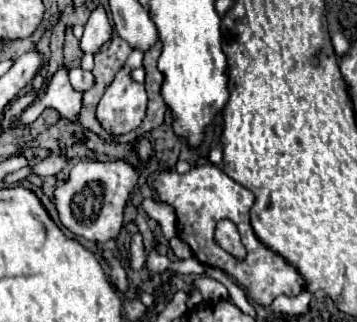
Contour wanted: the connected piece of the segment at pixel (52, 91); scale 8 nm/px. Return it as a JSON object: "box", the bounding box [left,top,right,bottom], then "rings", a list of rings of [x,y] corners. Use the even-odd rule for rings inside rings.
{"box":[19,66,82,124],"rings":[[[60,66],[48,88],[46,88],[46,94],[40,99],[38,99],[34,104],[28,107],[28,110],[25,110],[19,121],[24,124],[33,123],[46,108],[54,108],[58,110],[58,114],[72,122],[72,124],[80,124],[78,116],[80,116],[80,108],[82,108],[82,94],[76,92],[70,82],[68,82],[68,68],[66,66]]]}

